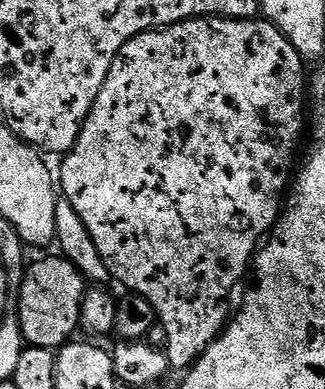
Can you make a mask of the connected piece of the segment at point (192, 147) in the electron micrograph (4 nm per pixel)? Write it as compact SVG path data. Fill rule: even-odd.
M206 16L146 30L144 34L127 40L117 53L115 64L83 124L77 143L64 155L61 174L59 170L59 190L64 201L69 202L71 208L79 212L79 220L87 224L87 232L91 232L91 240L95 240L95 248L99 248L99 256L103 256L110 275L118 278L126 286L126 291L151 300L157 321L167 332L169 343L164 352L174 371L188 371L225 329L231 318L231 309L225 301L236 288L237 281L244 274L246 277L263 239L276 227L283 213L281 197L284 194L286 197L294 173L293 157L297 154L301 133L307 130L307 70L305 74L304 65L301 53L289 43L283 31L268 20Z

